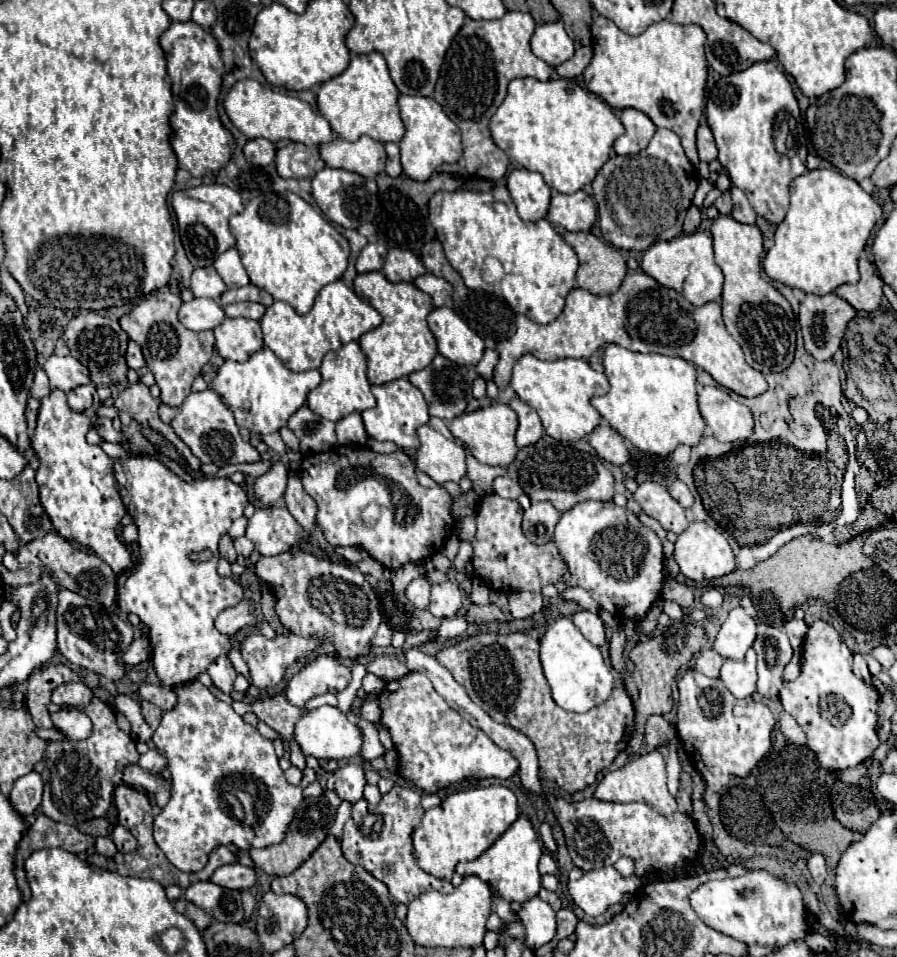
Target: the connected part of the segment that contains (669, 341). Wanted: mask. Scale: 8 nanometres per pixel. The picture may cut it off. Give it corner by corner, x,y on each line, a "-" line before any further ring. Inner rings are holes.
642,271
628,273
622,287
610,297
598,297
580,287
572,289
566,297
566,319
562,313
556,321
538,325
532,319
518,317
516,335
496,345
500,361
494,367
494,383
498,385
498,389
504,389
512,379
512,367
526,353
542,361
568,357
588,359
598,347
610,343
638,353
678,355
688,363
694,363
708,371
722,387
744,397
756,397
768,389
764,375
744,361
742,347
726,331
720,303
712,301
702,307
694,307
680,293
662,287
-
626,335
630,337
630,341
626,341

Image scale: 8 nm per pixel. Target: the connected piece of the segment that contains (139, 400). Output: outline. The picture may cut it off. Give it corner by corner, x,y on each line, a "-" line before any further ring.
136,383
136,385
130,385
126,387
118,397
116,397
116,403
114,407
120,409
120,411
126,411
134,421
138,421
140,425
148,425
152,427
154,431
160,431
188,461
188,465
194,469
194,471
200,471
202,463
190,453
190,449
184,445
184,441
172,431
170,425
162,423
160,417
158,417
158,401
150,395
148,387
142,385
142,383

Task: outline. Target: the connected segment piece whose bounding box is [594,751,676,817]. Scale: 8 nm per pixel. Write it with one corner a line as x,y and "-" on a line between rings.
652,751
648,755
640,755
632,761
628,761
622,769
610,771
602,777
598,783
594,797
600,801
618,801
618,803
632,803
632,801
644,801
660,815
672,815
676,813
676,799
666,789
666,763
664,757
658,751

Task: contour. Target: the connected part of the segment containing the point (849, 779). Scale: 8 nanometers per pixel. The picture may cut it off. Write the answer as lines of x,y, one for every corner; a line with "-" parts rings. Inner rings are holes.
864,761
852,769
844,769
844,771
840,771
840,781
848,783
848,785
856,785
860,781
860,777
868,773
868,767
870,767
870,761

